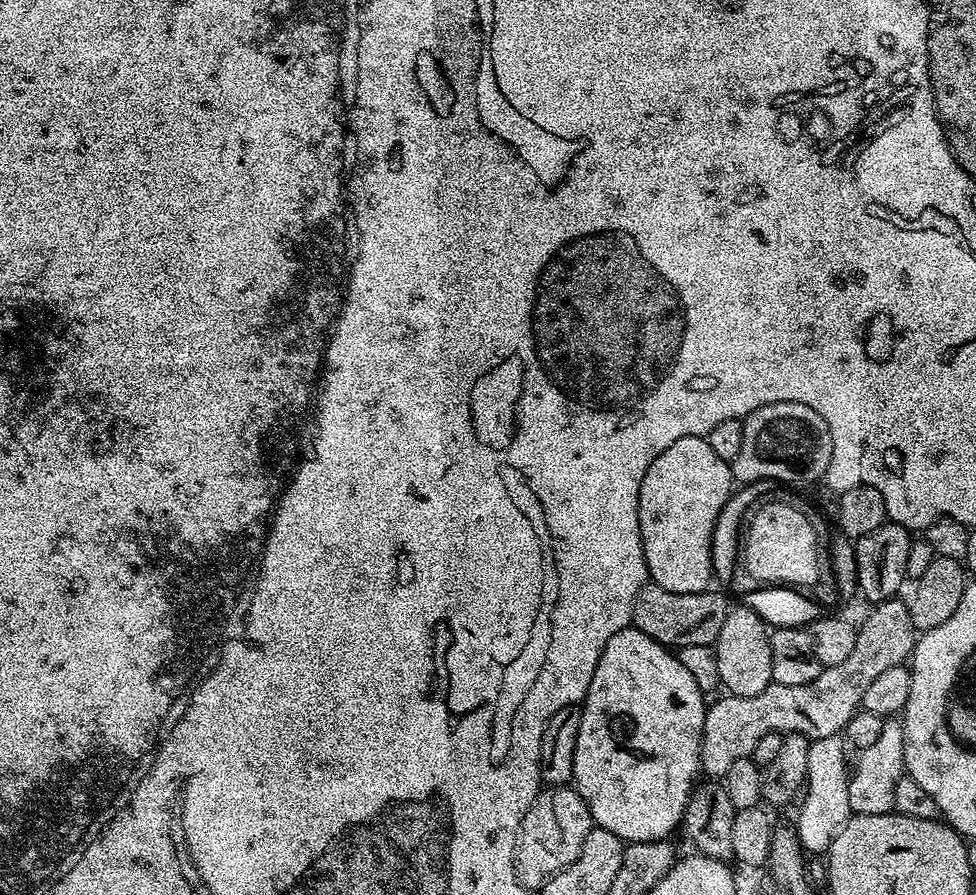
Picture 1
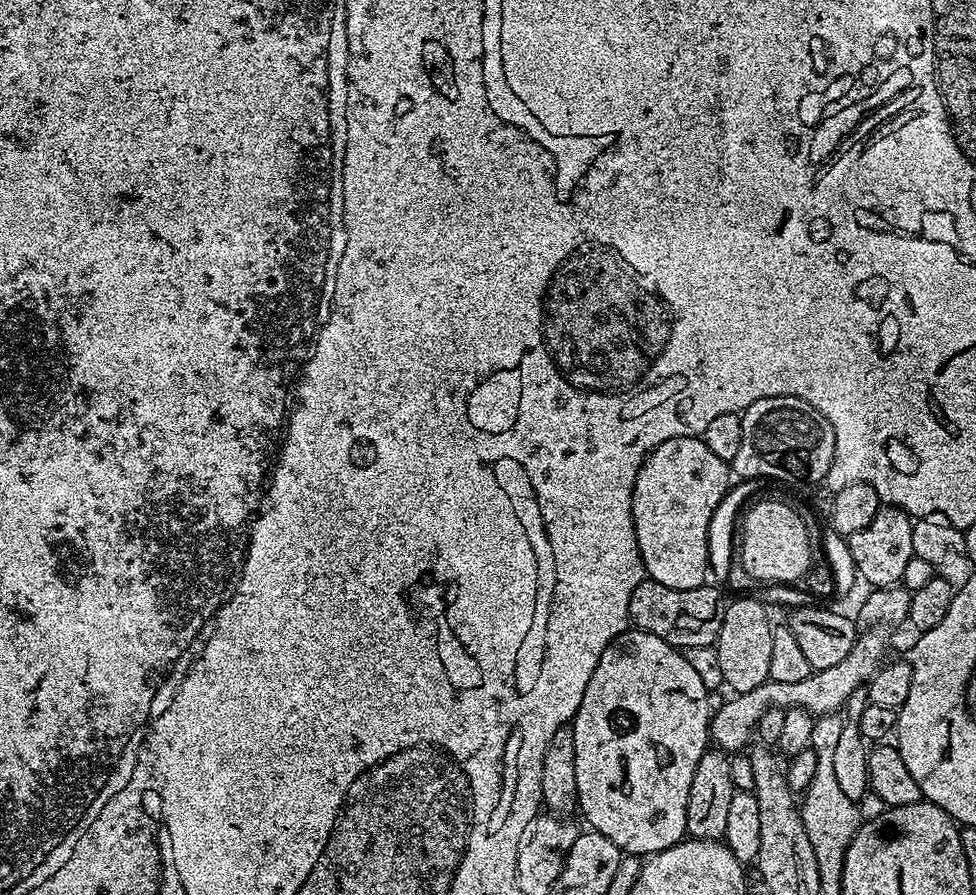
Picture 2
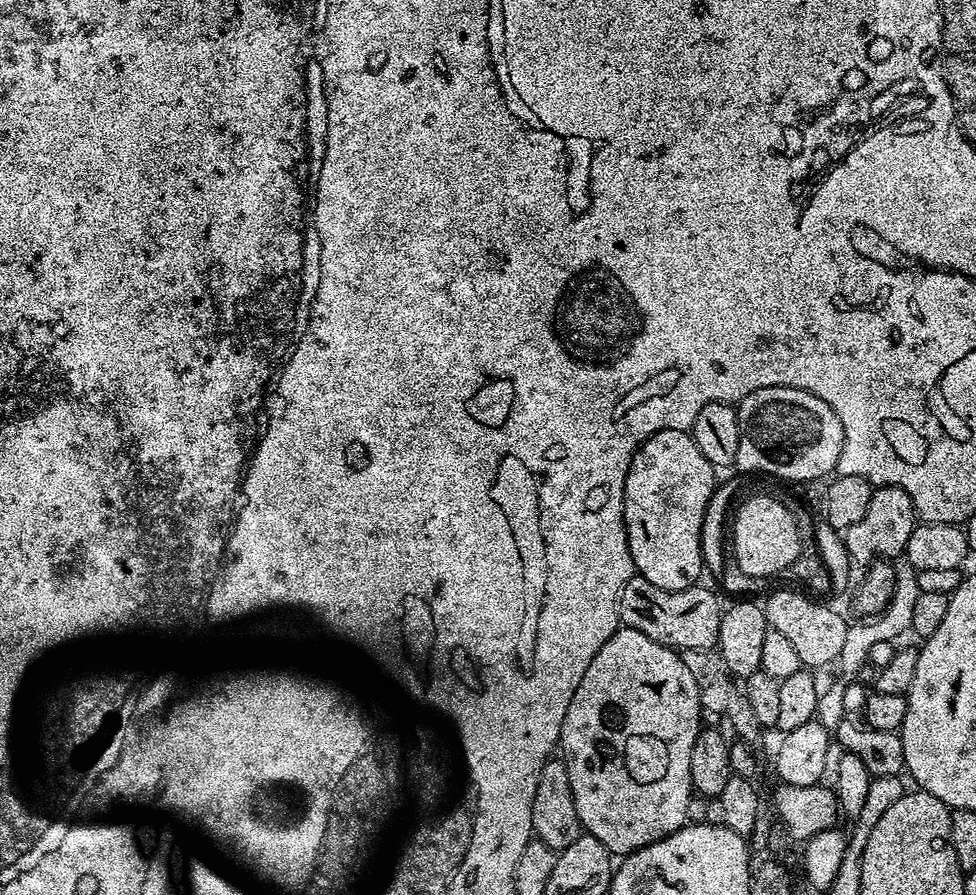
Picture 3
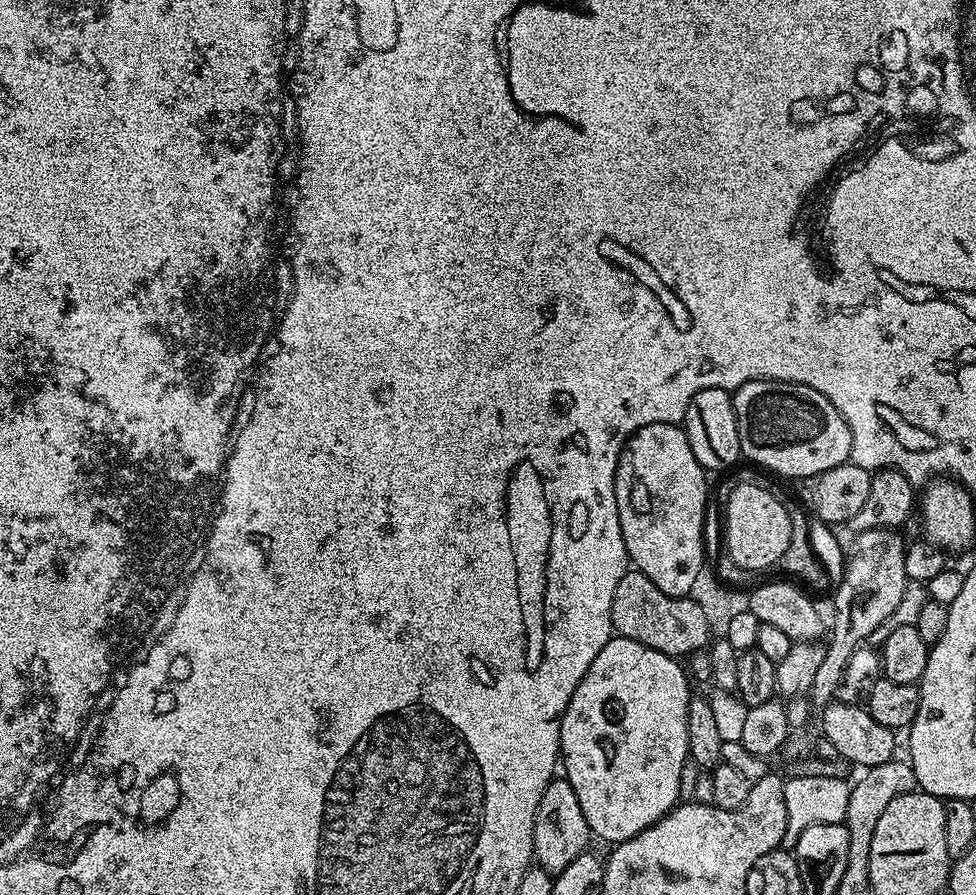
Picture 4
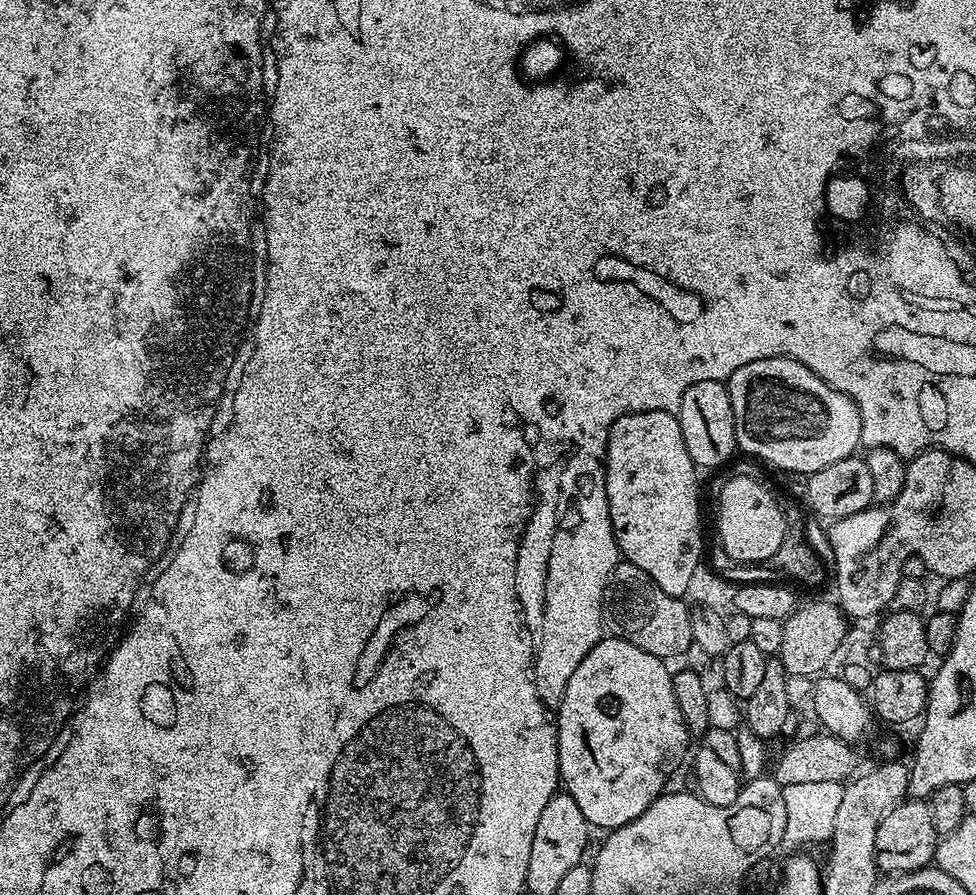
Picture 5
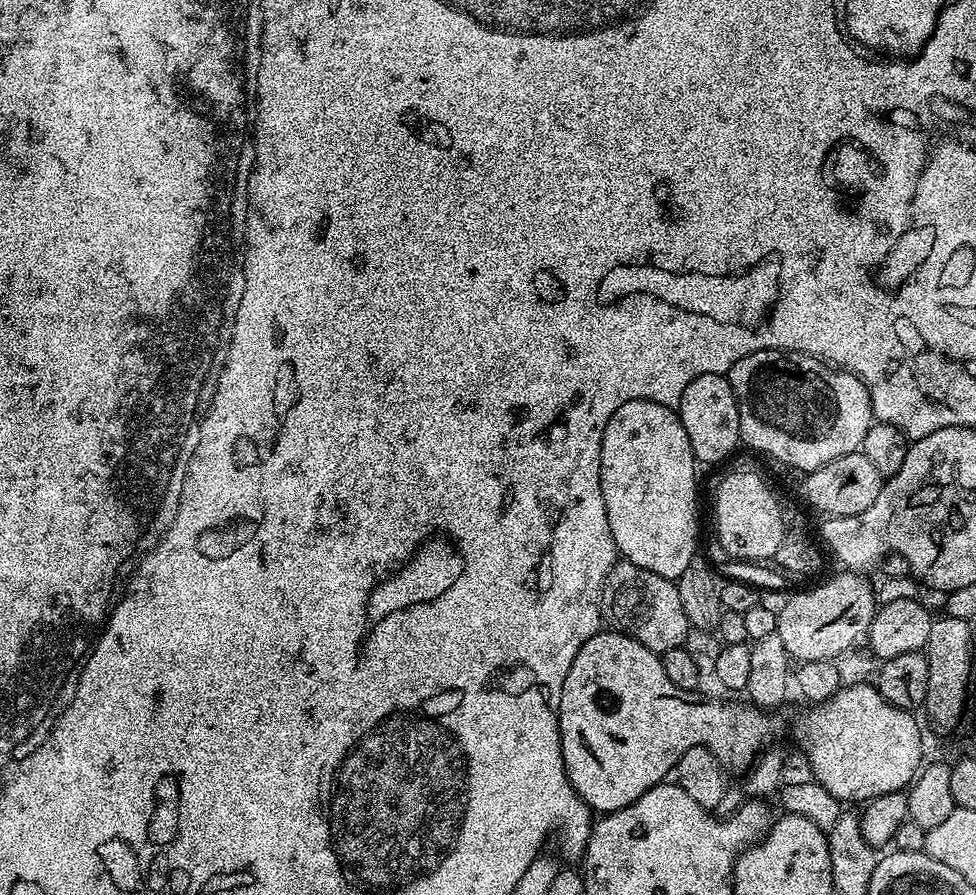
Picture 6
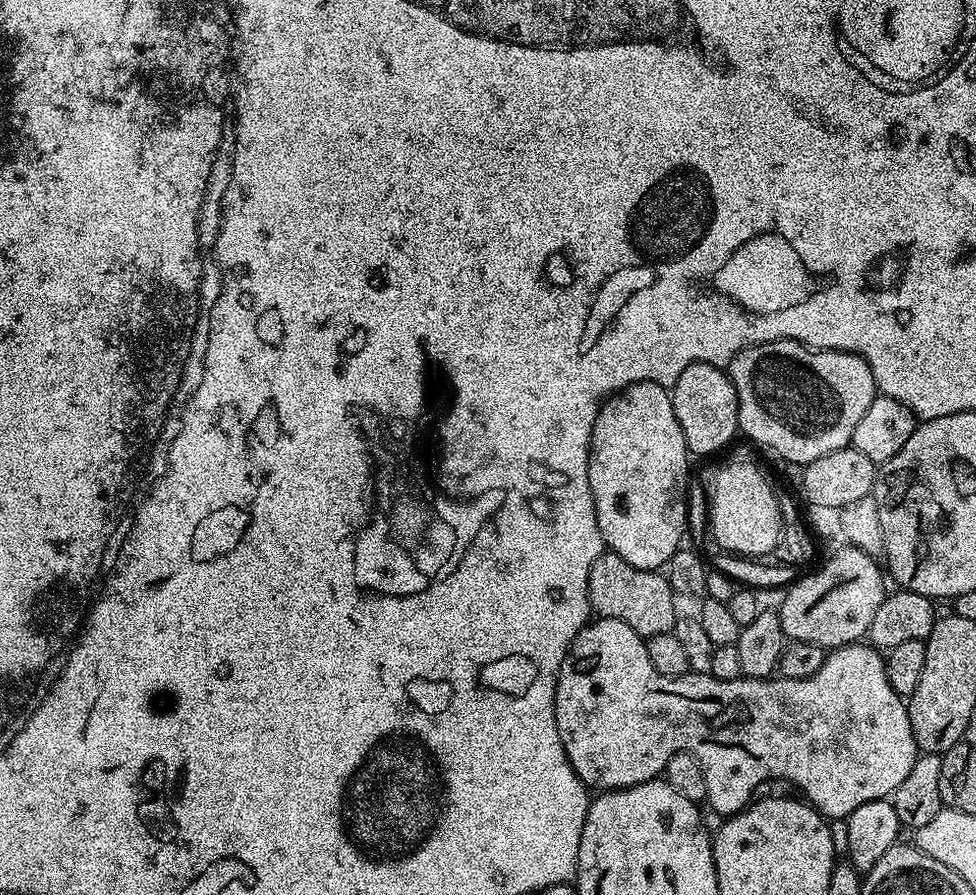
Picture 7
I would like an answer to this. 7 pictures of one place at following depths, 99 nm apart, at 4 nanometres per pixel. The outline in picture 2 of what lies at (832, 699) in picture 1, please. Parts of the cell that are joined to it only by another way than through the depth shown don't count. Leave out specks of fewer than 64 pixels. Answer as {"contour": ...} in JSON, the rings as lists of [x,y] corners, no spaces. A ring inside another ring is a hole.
{"contour":[[[865,627],[859,633],[846,658],[838,662],[838,666],[830,666],[830,670],[813,671],[811,676],[802,678],[802,682],[774,682],[758,686],[749,692],[733,695],[720,709],[710,716],[710,740],[719,751],[729,754],[739,753],[749,747],[748,739],[757,731],[762,714],[768,708],[777,706],[795,706],[811,712],[813,717],[828,713],[839,713],[845,707],[850,694],[858,687],[867,685],[868,679],[885,663],[884,655],[888,652],[888,636],[883,627]]]}

